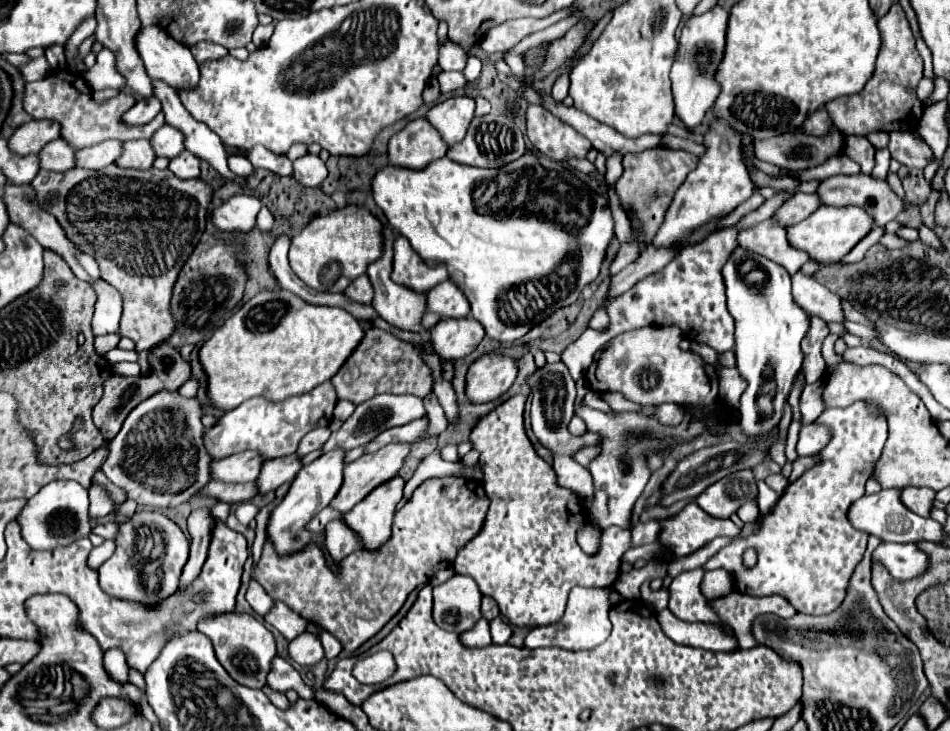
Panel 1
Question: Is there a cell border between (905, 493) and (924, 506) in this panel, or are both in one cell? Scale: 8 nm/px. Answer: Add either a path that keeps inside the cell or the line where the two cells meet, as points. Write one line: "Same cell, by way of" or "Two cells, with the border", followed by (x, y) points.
Same cell, by way of (915, 499)

